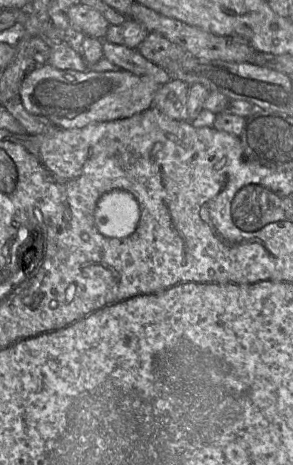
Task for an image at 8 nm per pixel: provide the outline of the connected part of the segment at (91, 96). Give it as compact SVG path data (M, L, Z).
M45 63L38 65L22 81L20 100L31 114L47 118L63 129L82 128L92 123L129 118L148 110L159 84L148 76L137 76L119 69L96 72L60 70Z

